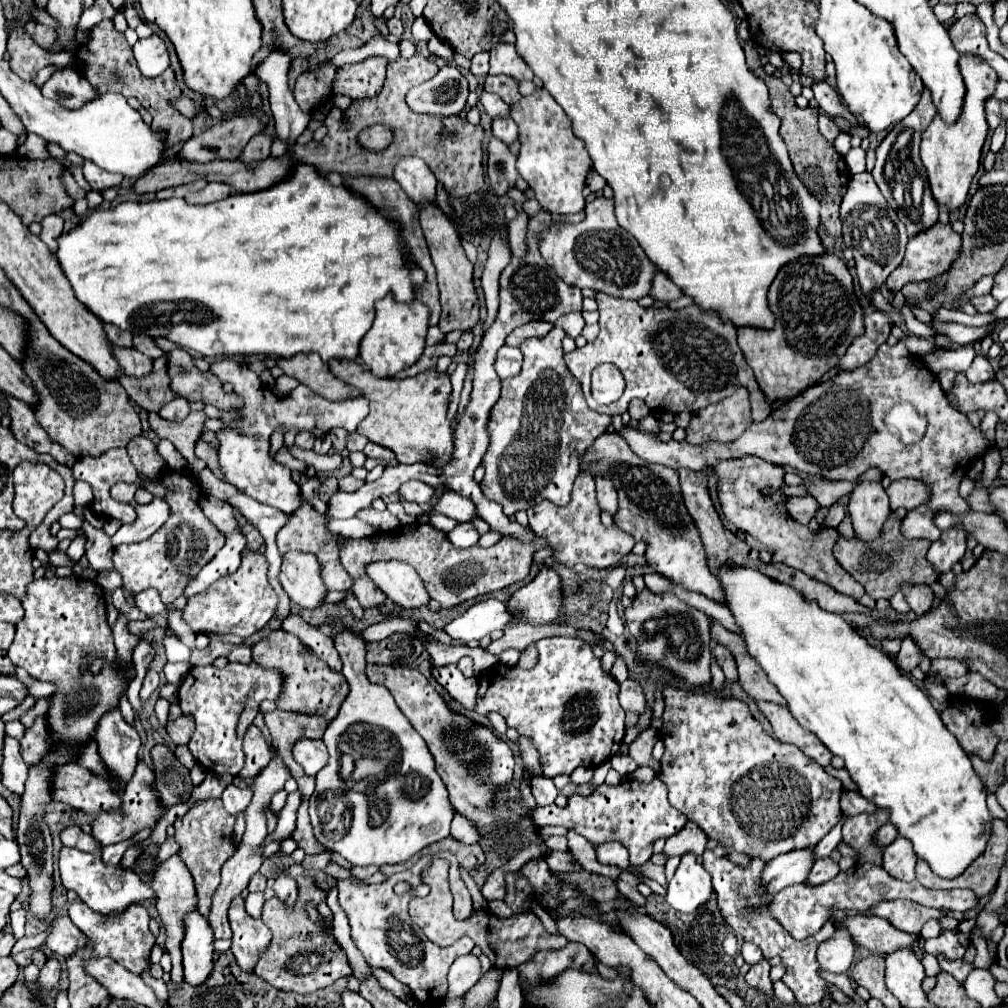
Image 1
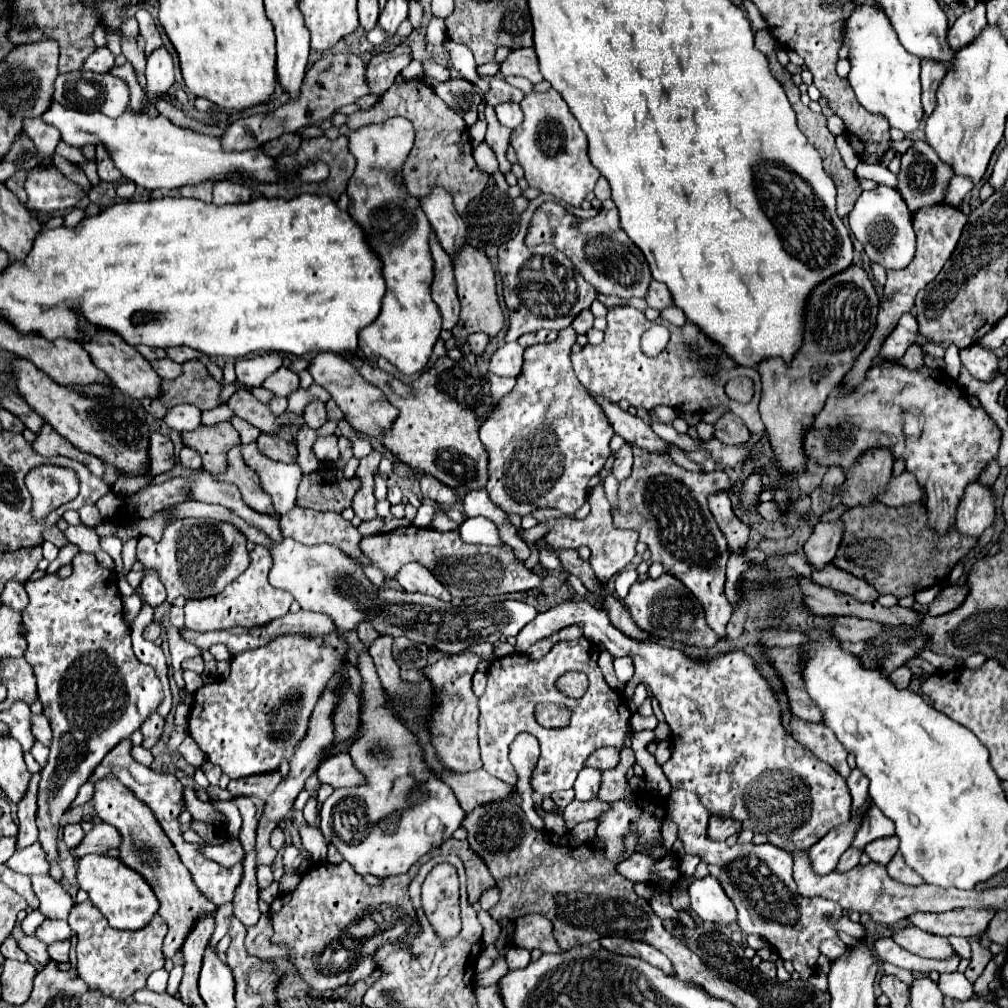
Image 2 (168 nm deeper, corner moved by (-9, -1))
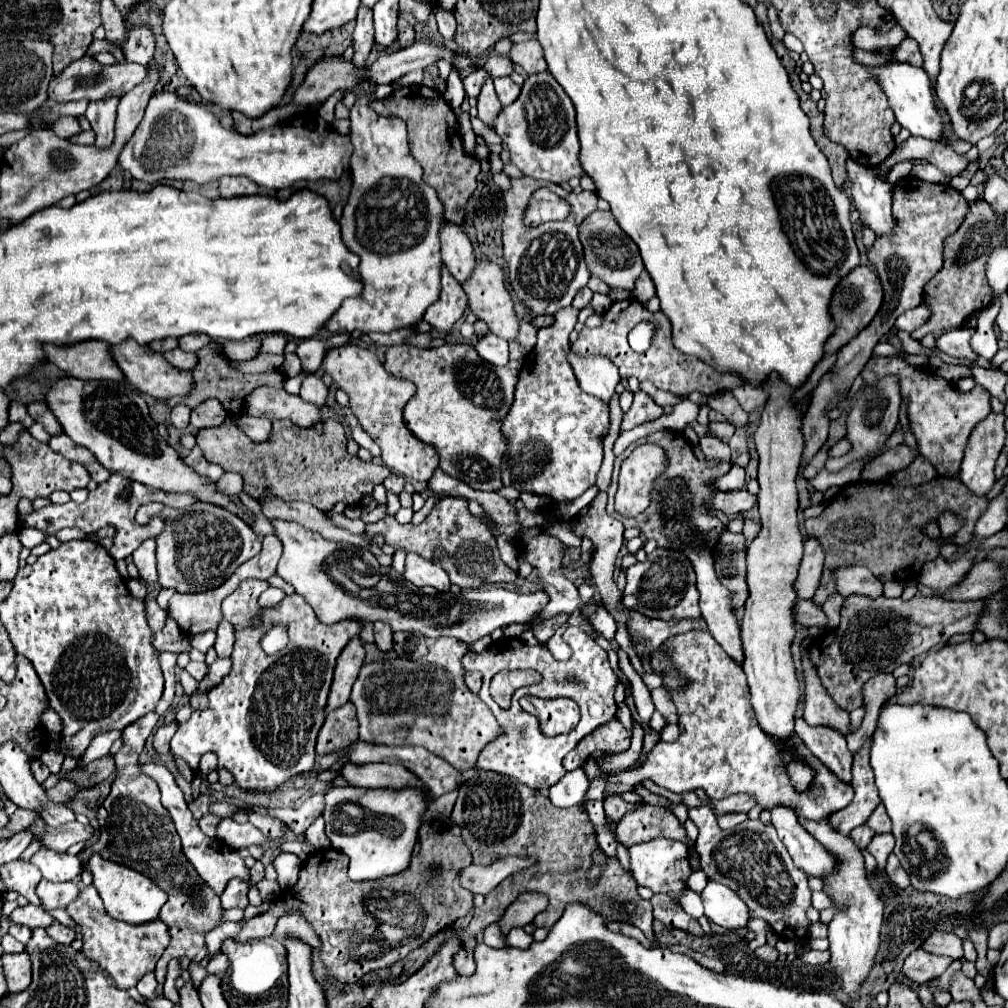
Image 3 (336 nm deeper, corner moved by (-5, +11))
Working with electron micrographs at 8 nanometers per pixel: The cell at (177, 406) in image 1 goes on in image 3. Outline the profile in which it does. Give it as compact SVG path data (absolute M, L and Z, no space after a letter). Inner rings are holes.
M176 405L172 409L172 425L176 429L186 429L188 427L188 419L190 419L190 407L188 405Z

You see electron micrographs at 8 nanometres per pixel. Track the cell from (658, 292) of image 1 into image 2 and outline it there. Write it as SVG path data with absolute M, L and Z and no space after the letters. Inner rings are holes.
M652 281L650 287L648 287L648 293L646 293L646 303L648 303L648 307L658 309L658 311L662 311L664 307L670 307L670 305L672 305L672 295L668 295L666 289L668 289L668 287L664 287L662 283Z

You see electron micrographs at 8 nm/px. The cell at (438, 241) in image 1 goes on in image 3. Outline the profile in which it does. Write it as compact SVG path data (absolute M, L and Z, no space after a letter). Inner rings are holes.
M476 259L476 267L470 275L468 281L462 283L462 289L468 297L468 307L470 311L480 319L480 321L486 321L490 331L502 339L514 339L516 333L518 333L518 321L516 321L516 313L514 313L514 303L512 303L512 297L510 293L506 291L504 287L504 273L502 269L488 261L488 259Z

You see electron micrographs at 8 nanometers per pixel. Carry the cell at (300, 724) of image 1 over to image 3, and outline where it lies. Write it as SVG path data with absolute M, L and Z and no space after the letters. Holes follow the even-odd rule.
M314 819L314 823L308 827L306 831L306 841L314 847L314 849L326 849L330 845L330 839L324 835L324 819Z

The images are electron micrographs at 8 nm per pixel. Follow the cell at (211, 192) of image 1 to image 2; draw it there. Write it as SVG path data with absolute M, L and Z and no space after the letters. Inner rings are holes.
M220 181L214 185L214 205L226 205L226 203L248 203L252 199L254 191L242 183L234 181Z

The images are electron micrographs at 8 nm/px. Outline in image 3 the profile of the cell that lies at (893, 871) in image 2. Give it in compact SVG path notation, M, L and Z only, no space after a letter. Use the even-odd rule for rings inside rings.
M894 853L888 857L886 873L888 873L888 879L890 879L890 883L892 883L894 887L898 887L898 889L906 889L906 887L910 887L910 877L908 877L908 873L900 867L898 857L896 857Z

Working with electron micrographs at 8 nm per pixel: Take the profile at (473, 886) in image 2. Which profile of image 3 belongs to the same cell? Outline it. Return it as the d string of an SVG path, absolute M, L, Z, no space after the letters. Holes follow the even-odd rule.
M436 819L426 821L420 827L420 851L412 859L412 865L408 867L408 871L402 871L400 875L392 875L392 877L376 879L376 881L352 881L346 875L348 857L342 851L334 851L334 853L332 851L314 851L314 853L310 853L304 867L300 869L300 877L298 877L296 885L292 889L284 891L266 913L252 917L242 927L242 931L236 939L246 943L246 941L269 937L273 934L278 919L282 915L298 913L310 925L314 925L314 931L318 933L318 937L322 941L322 951L320 951L322 961L326 959L324 963L330 967L328 961L332 961L332 965L336 965L334 959L338 957L340 973L334 973L334 975L340 975L340 977L336 977L336 979L354 983L362 975L388 967L394 961L402 959L412 949L422 945L430 935L442 931L444 927L450 927L456 919L464 917L472 909L472 893L468 889L460 887L460 871L468 865L472 865L472 855L470 855L468 847L464 845L464 841L460 837L452 835L452 831L448 829L446 823L436 821ZM430 865L442 867L442 873L432 883L436 887L436 895L434 895L434 887L426 885L428 883L426 871ZM368 905L384 905L384 913L394 913L394 917L400 917L400 913L414 913L414 925L410 923L406 937L398 935L396 947L388 949L386 943L378 939L376 929L380 927L380 923L374 923L378 919L372 913L368 913L368 909L366 909Z

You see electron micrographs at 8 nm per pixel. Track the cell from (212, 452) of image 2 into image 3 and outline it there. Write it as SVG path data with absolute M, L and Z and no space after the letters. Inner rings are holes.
M228 415L222 425L200 429L196 433L196 441L198 441L198 447L202 449L202 453L206 455L208 461L220 465L224 471L240 473L244 477L244 491L250 493L254 499L262 497L264 489L270 489L276 497L280 497L284 501L306 501L306 503L312 503L314 507L322 509L322 511L332 509L338 501L344 501L348 505L358 505L362 495L372 493L374 485L382 483L390 475L388 467L374 465L374 463L364 463L358 457L350 457L346 453L348 439L346 439L344 427L336 419L328 419L324 423L324 433L322 435L318 435L316 431L310 431L310 429L296 427L294 423L288 423L288 421L274 421L274 429L272 429L270 439L264 441L264 443L254 443L238 427L236 417Z

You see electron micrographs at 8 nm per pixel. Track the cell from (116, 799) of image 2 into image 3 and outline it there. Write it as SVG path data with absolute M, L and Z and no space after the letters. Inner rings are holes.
M152 711L144 715L144 719L138 719L122 731L124 747L114 755L116 777L110 787L110 795L98 809L100 833L92 847L84 849L80 861L84 863L92 853L100 853L104 859L122 863L126 867L132 867L134 871L140 871L142 875L148 875L162 891L166 891L168 901L160 911L160 919L168 925L170 945L156 965L156 979L158 983L164 984L167 966L172 957L188 957L200 961L206 955L204 935L206 931L220 925L222 907L220 897L214 895L214 891L198 877L194 867L184 857L180 837L168 811L160 803L160 791L156 783L150 777L142 775L142 771L138 769L138 755L144 749L144 743L158 719L160 715Z

